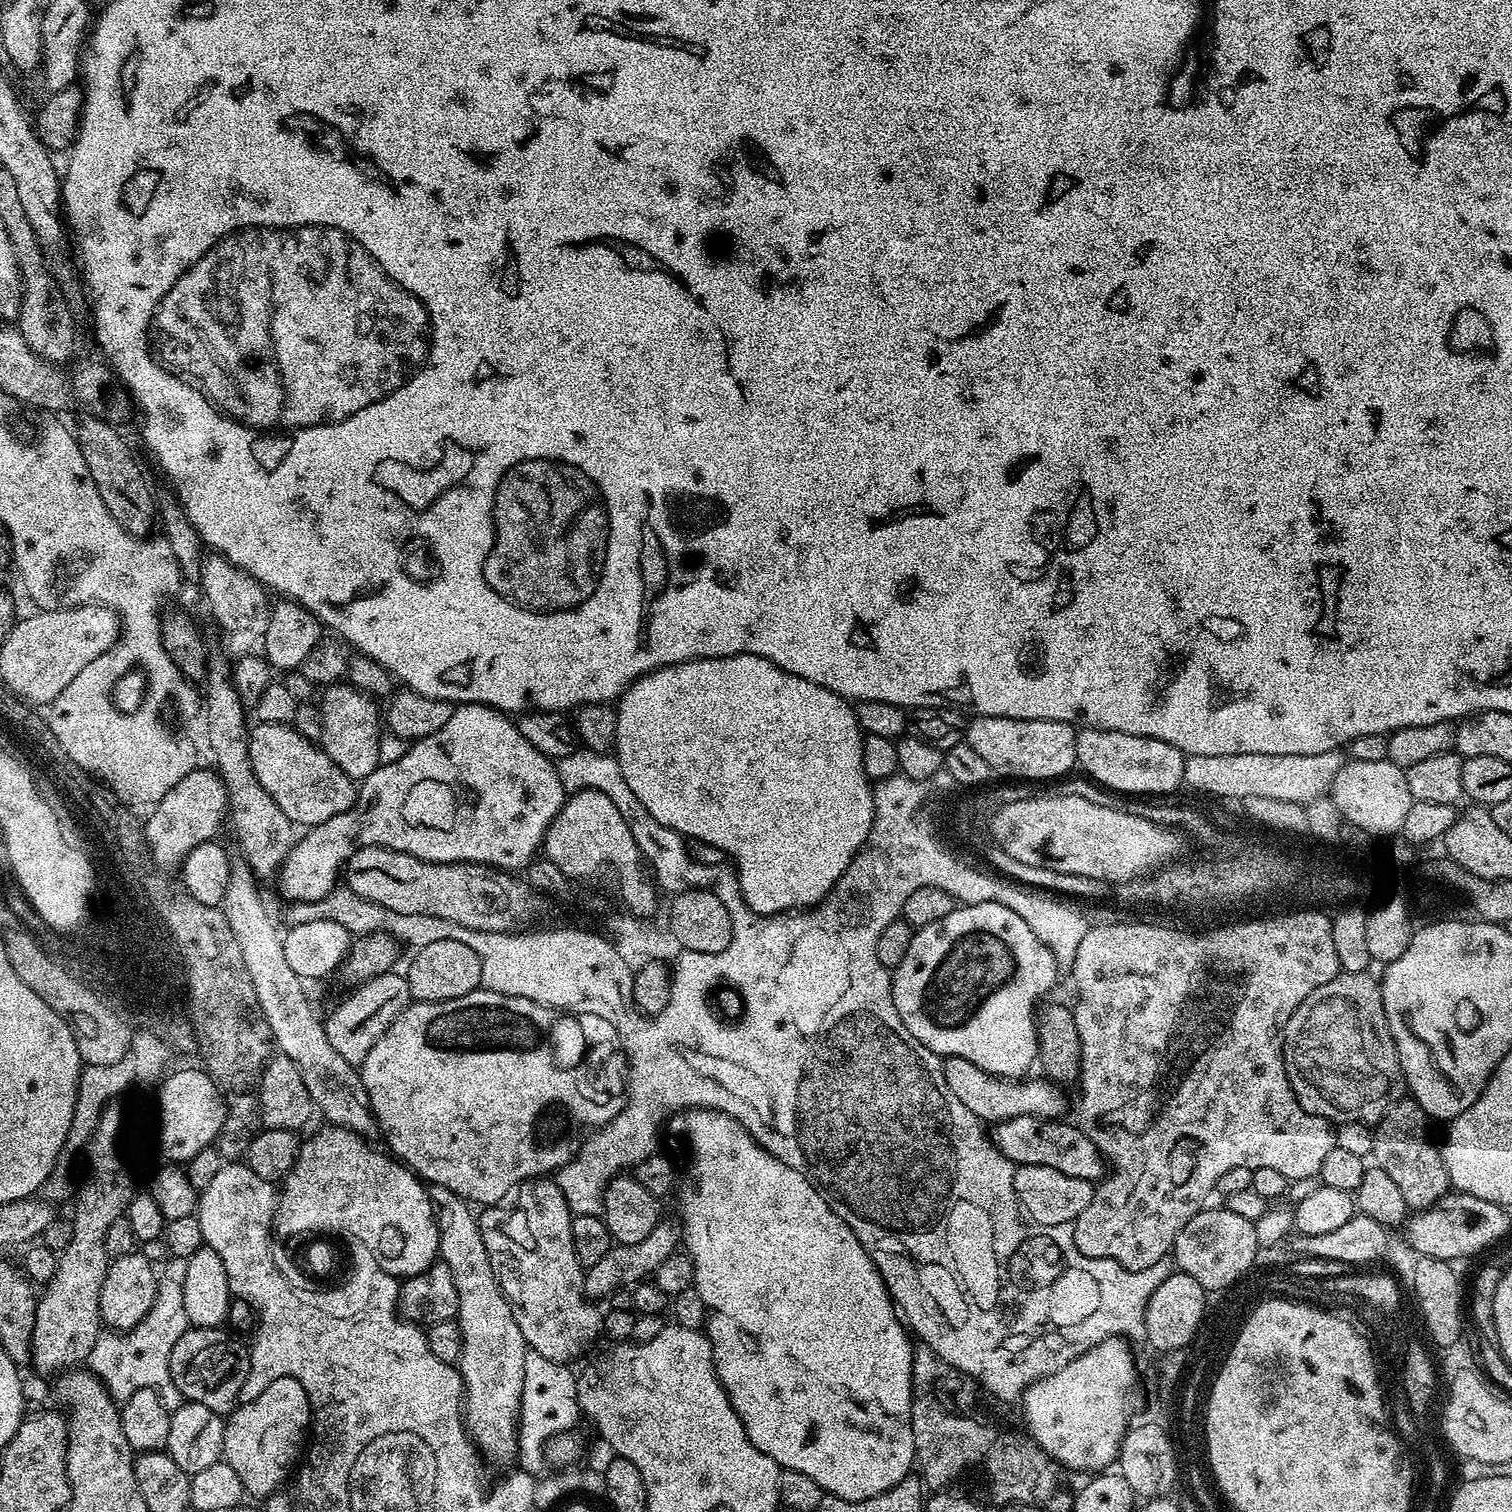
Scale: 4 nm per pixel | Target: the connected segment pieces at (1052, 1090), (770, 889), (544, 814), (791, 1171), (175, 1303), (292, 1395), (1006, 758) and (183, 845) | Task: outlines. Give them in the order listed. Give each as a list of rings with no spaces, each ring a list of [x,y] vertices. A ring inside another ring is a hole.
[[[957,1056],[943,1057],[946,1086],[950,1086],[950,1094],[970,1110],[982,1122],[990,1122],[995,1126],[1002,1120],[1019,1116],[1037,1116],[1040,1120],[1054,1120],[1063,1117],[1068,1108],[1068,1100],[1064,1097],[1065,1089],[1061,1085],[1047,1079],[1009,1082],[999,1076],[991,1076],[986,1070],[974,1066],[974,1062],[966,1062],[966,1058]]]
[[[734,654],[687,660],[647,672],[628,685],[628,689],[618,697],[615,710],[618,730],[614,757],[627,786],[630,786],[638,801],[646,806],[646,810],[662,826],[669,827],[689,841],[708,844],[727,857],[740,883],[742,898],[748,903],[750,910],[763,916],[776,916],[779,912],[807,910],[819,904],[836,885],[838,878],[842,878],[846,866],[850,866],[862,845],[868,841],[874,818],[874,802],[873,785],[870,777],[864,773],[862,764],[865,733],[860,731],[856,721],[855,707],[844,697],[806,678],[797,678],[761,656]]]
[[[461,704],[453,707],[450,722],[438,734],[415,741],[404,757],[381,764],[359,781],[356,803],[348,812],[309,827],[303,833],[305,836],[293,843],[274,883],[280,887],[285,901],[318,902],[337,887],[344,865],[359,848],[389,848],[426,862],[485,864],[488,868],[520,874],[537,859],[546,830],[560,813],[565,799],[557,765],[522,738],[515,719],[489,704]]]
[[[696,1108],[684,1116],[684,1128],[692,1143],[692,1165],[688,1168],[688,1180],[692,1185],[680,1192],[678,1224],[682,1229],[683,1251],[687,1252],[694,1265],[692,1283],[708,1311],[706,1335],[712,1343],[712,1361],[716,1363],[718,1378],[746,1430],[746,1438],[750,1438],[762,1454],[774,1458],[781,1469],[806,1474],[806,1478],[814,1478],[814,1482],[818,1482],[825,1494],[843,1500],[874,1498],[898,1486],[898,1482],[905,1480],[917,1463],[914,1435],[911,1434],[914,1344],[908,1341],[909,1333],[898,1315],[888,1287],[870,1254],[862,1242],[858,1242],[854,1230],[850,1230],[850,1226],[846,1226],[846,1222],[830,1210],[822,1194],[798,1169],[782,1162],[773,1152],[767,1152],[737,1117],[724,1110],[708,1108]]]
[[[161,1279],[156,1285],[154,1306],[150,1306],[150,1310],[134,1327],[101,1331],[94,1342],[94,1350],[88,1355],[87,1367],[104,1383],[112,1399],[117,1402],[128,1400],[130,1394],[138,1390],[153,1388],[164,1404],[175,1410],[180,1407],[182,1397],[170,1378],[170,1350],[174,1350],[174,1342],[182,1338],[189,1326],[181,1281]]]
[[[289,1376],[278,1378],[270,1382],[266,1390],[258,1394],[258,1398],[240,1404],[227,1417],[223,1463],[236,1471],[249,1497],[267,1498],[285,1487],[287,1480],[284,1479],[293,1475],[306,1444],[306,1429],[311,1423],[312,1407],[306,1390],[302,1390],[302,1382]]]
[[[973,715],[966,724],[966,742],[974,746],[993,773],[1016,782],[1059,781],[1067,777],[1076,762],[1077,729],[1071,724],[1053,720],[1019,720]],[[1013,776],[1013,777],[1012,777]]]
[[[198,766],[186,774],[186,778],[170,790],[170,794],[160,797],[155,805],[156,813],[146,820],[147,851],[153,865],[164,870],[175,869],[184,863],[186,854],[190,854],[194,846],[217,839],[216,831],[229,815],[228,791],[219,775],[211,767],[208,768]]]

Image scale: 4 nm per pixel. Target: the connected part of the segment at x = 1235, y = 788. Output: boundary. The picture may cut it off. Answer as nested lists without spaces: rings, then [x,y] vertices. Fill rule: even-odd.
[[[1339,749],[1314,755],[1192,755],[1185,757],[1184,784],[1206,794],[1235,800],[1264,796],[1307,805],[1321,799],[1331,789],[1333,778],[1346,762],[1342,755]]]

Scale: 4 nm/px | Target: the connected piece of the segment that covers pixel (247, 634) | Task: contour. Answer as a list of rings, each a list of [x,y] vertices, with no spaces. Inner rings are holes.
[[[219,554],[203,557],[198,583],[204,591],[204,604],[208,607],[208,612],[212,615],[213,622],[220,627],[220,636],[224,639],[223,651],[232,658],[255,653],[266,634],[266,626],[270,626],[273,601],[268,600],[269,589]]]

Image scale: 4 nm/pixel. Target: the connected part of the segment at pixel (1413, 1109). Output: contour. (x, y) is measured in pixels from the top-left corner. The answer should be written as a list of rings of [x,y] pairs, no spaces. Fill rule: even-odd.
[[[1401,1098],[1388,1108],[1373,1129],[1373,1163],[1393,1179],[1408,1208],[1414,1212],[1438,1203],[1441,1197],[1449,1193],[1451,1187],[1441,1147],[1434,1144],[1428,1124],[1430,1125],[1430,1118],[1416,1100]]]

